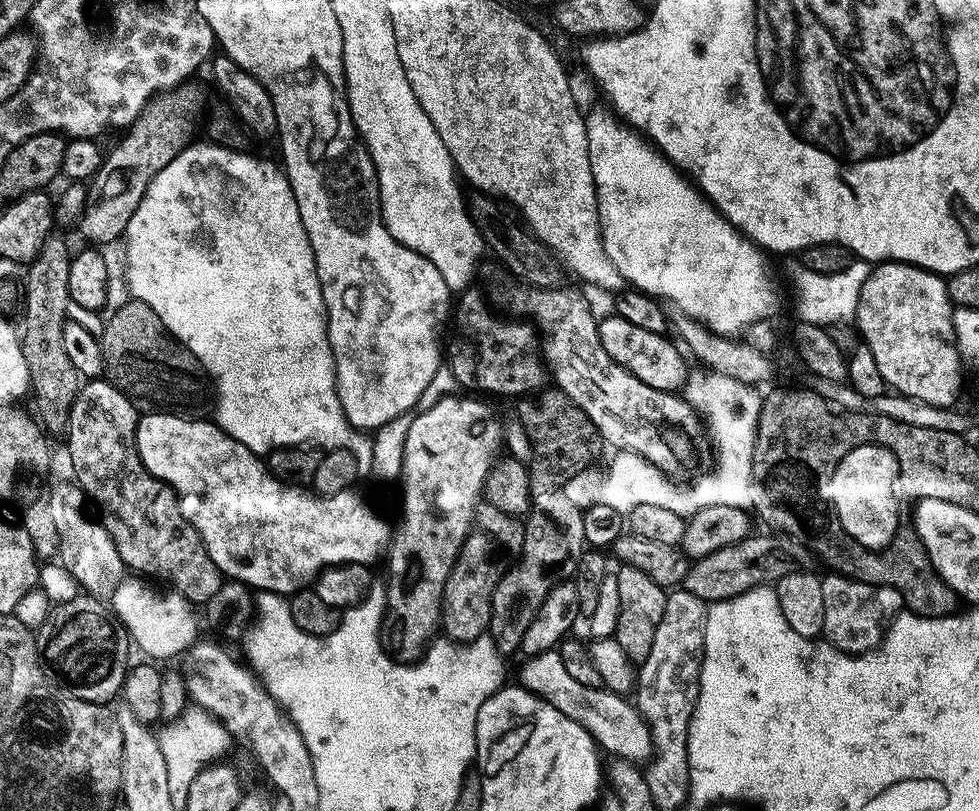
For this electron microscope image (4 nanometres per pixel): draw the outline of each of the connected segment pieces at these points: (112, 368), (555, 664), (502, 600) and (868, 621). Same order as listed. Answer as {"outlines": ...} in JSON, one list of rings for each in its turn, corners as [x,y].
{"outlines":[[[[125,299],[126,302],[104,324],[104,333],[100,332],[98,339],[104,352],[104,367],[106,376],[116,387],[121,388],[130,397],[132,403],[139,406],[145,413],[173,412],[176,416],[200,418],[209,411],[214,400],[214,385],[194,354],[188,348],[183,348],[174,337],[164,329],[160,315],[154,314],[150,306],[141,300]]],[[[542,650],[529,656],[532,657],[525,662],[524,669],[520,672],[519,683],[523,687],[550,702],[550,706],[562,713],[565,720],[578,722],[606,754],[608,752],[616,756],[614,758],[633,764],[647,763],[653,757],[652,732],[627,697],[603,686],[590,687],[577,681],[566,670],[559,651]]],[[[562,494],[547,495],[537,499],[534,509],[528,514],[524,524],[524,550],[520,554],[520,559],[500,579],[492,599],[490,635],[498,646],[501,656],[508,658],[511,657],[511,652],[521,651],[524,636],[531,629],[534,618],[540,615],[542,602],[548,600],[548,596],[557,584],[571,581],[575,577],[576,567],[585,551],[584,513],[581,505],[575,505]]],[[[830,575],[822,579],[822,602],[826,606],[823,635],[828,636],[827,643],[845,654],[867,654],[881,647],[893,620],[905,607],[898,590],[863,584],[851,576]]]]}

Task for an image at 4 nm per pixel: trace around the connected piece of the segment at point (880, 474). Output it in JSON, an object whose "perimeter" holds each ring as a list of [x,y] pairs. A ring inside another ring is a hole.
{"perimeter":[[[863,444],[848,452],[830,480],[819,488],[819,494],[832,503],[843,529],[856,542],[867,549],[883,551],[900,530],[900,502],[896,492],[900,477],[900,463],[890,449],[877,444]]]}

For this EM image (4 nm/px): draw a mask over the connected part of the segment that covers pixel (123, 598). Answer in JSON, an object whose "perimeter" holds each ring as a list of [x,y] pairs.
{"perimeter":[[[126,578],[110,598],[116,618],[123,624],[129,639],[156,662],[183,655],[197,641],[198,622],[195,607],[175,590],[154,590],[140,578]]]}

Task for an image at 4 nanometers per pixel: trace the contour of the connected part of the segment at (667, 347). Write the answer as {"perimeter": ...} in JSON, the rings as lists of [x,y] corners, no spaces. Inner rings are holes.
{"perimeter":[[[610,314],[599,321],[602,346],[618,366],[630,370],[634,378],[646,382],[646,386],[654,386],[654,390],[679,393],[690,377],[690,367],[684,361],[685,353],[671,344],[668,336],[650,334],[650,330],[641,330],[626,318]],[[684,355],[684,356],[683,356]]]}

